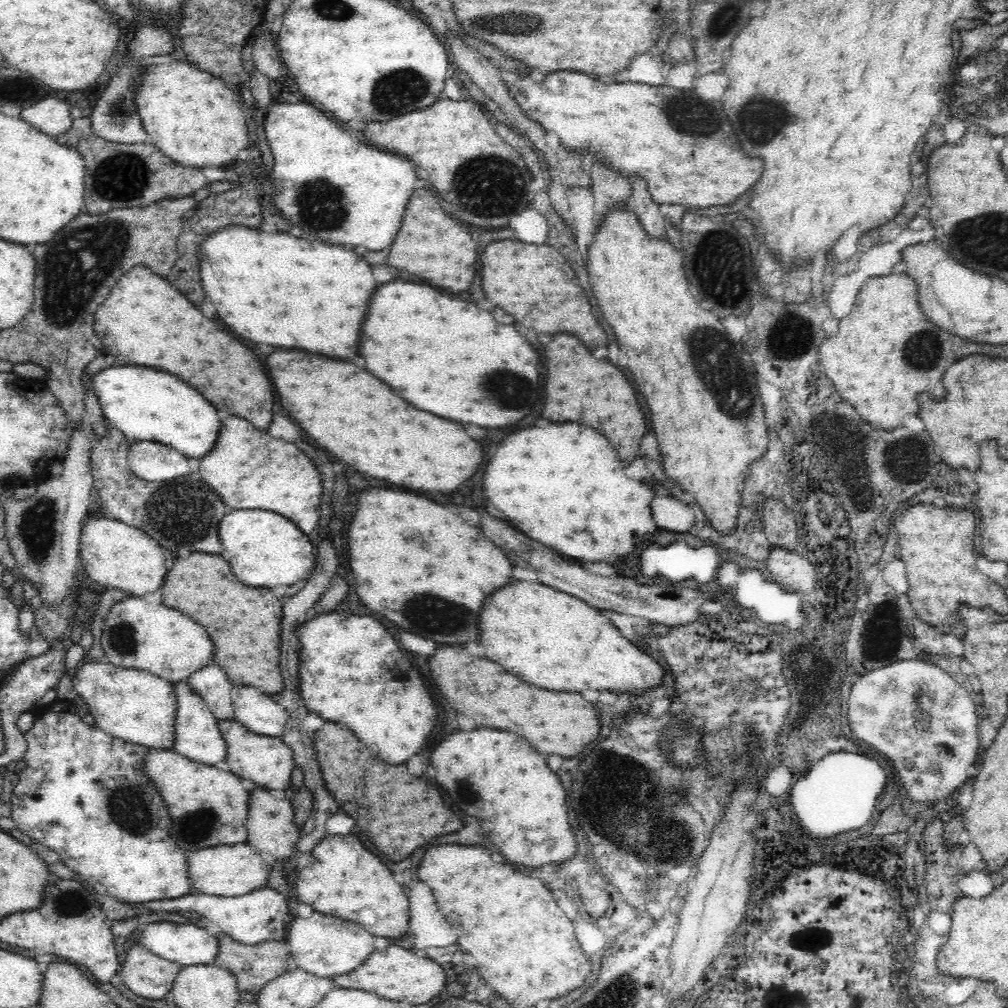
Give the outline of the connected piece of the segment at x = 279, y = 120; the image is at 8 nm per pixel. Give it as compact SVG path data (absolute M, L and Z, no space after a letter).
M276 100L276 103L268 107L265 112L266 140L274 156L274 168L272 168L274 188L284 190L284 192L274 192L274 202L276 208L282 210L282 216L288 222L302 226L312 234L318 232L318 236L322 236L324 242L328 244L338 244L338 246L360 244L372 252L390 246L394 236L398 234L404 208L414 192L414 182L416 182L414 166L394 154L368 148L362 142L350 138L348 132L342 130L334 120L326 118L320 110L308 104L296 104L296 102L282 104L280 100Z

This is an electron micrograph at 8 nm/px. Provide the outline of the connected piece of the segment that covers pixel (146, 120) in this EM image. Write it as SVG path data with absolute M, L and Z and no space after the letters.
M187 62L148 66L133 97L148 140L184 166L202 169L233 166L238 152L252 143L248 138L248 112L240 108L239 93L227 87L222 79Z

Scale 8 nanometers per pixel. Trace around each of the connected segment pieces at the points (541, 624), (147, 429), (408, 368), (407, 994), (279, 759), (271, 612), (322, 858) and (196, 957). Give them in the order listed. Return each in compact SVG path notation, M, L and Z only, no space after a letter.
M513 580L486 598L480 614L478 644L484 648L488 660L502 664L510 674L528 684L556 692L580 692L584 688L594 688L610 692L630 690L632 694L642 694L646 688L654 688L662 682L664 672L650 654L622 638L618 628L614 628L606 616L598 614L583 600L542 583Z
M114 366L100 370L91 380L92 392L98 397L106 422L122 432L129 442L159 442L175 448L191 461L214 448L220 428L216 410L172 374L140 366Z
M390 280L384 286L374 290L374 294L370 298L370 304L368 304L368 310L366 310L366 316L364 316L364 322L362 322L362 328L360 328L360 352L358 354L364 358L366 370L372 372L376 378L384 380L406 402L410 402L418 410L426 410L430 414L436 414L440 418L448 418L448 420L454 420L454 422L464 422L464 424L468 422L468 424L476 424L476 426L482 426L482 428L488 428L488 426L490 428L502 428L502 426L514 424L520 418L524 418L530 410L534 410L534 406L540 398L540 372L538 372L540 356L512 326L498 324L488 310L478 310L476 304L472 304L472 302L454 300L454 298L444 296L444 294L436 292L434 288L422 286L422 284Z
M390 944L384 950L374 949L352 972L331 977L340 988L362 989L376 993L386 1000L396 1001L407 1007L433 1001L444 986L444 971L438 963L419 957L398 945Z
M235 718L217 720L218 731L226 741L226 757L231 774L239 778L250 778L252 782L280 794L290 786L290 776L295 768L293 751L280 738L254 735Z
M192 552L186 560L176 558L172 568L166 572L162 604L186 612L208 630L214 644L214 660L234 686L254 687L269 696L282 690L278 666L282 606L270 590L258 590L238 582L228 562L220 556Z
M326 833L316 846L312 846L310 860L298 874L296 875L298 880L295 882L297 900L310 904L316 912L332 914L339 919L356 923L370 934L386 939L400 938L409 932L410 908L402 886L394 882L390 870L372 852L368 852L360 844L360 840L356 840L356 836L330 836Z
M156 922L144 928L138 936L140 945L146 947L156 956L181 965L213 964L214 956L218 952L218 939L210 935L204 927L197 922L184 922L184 924L170 924L170 922Z

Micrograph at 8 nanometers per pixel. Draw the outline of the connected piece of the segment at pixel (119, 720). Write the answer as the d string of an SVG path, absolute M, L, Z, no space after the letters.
M91 658L80 663L71 677L77 696L88 704L100 730L146 749L173 750L176 695L167 680L138 668L124 668Z

